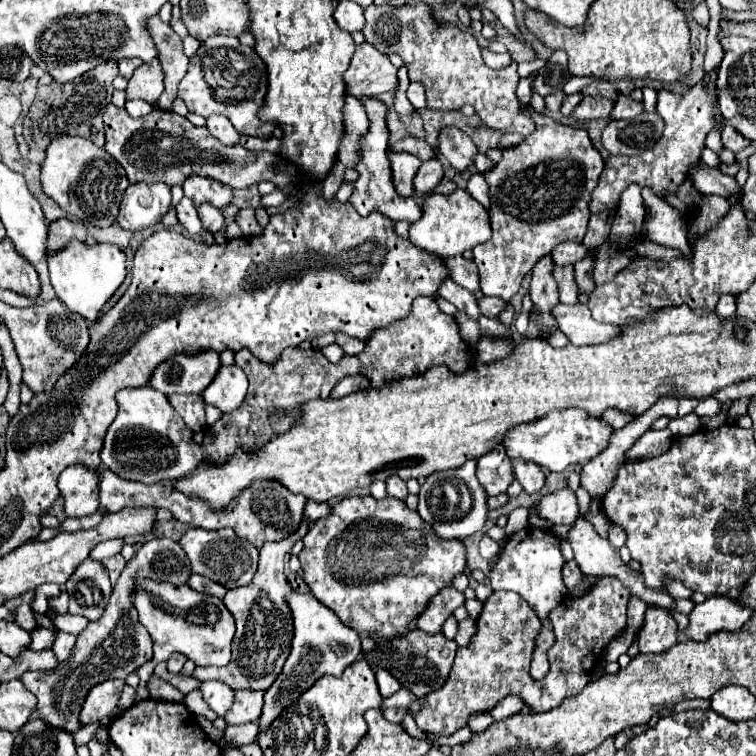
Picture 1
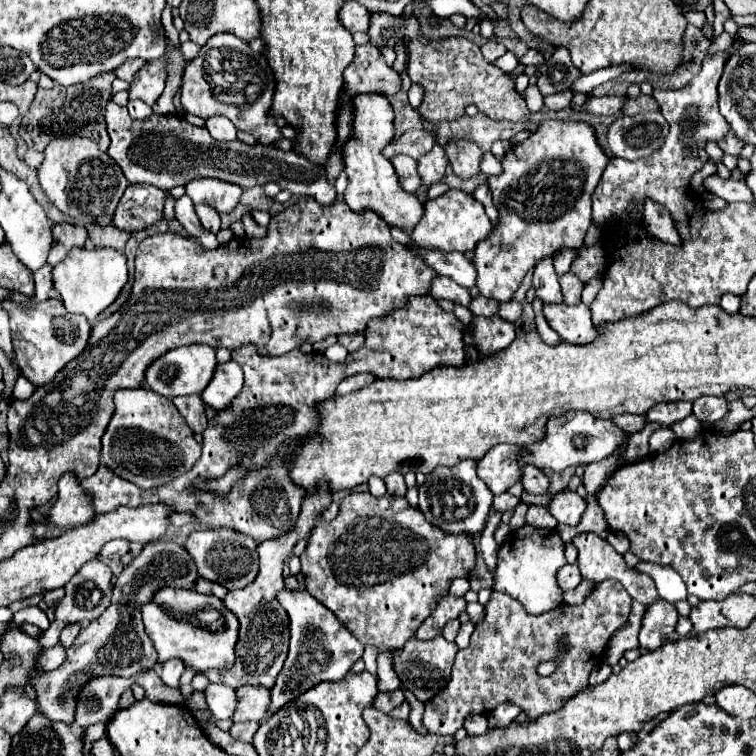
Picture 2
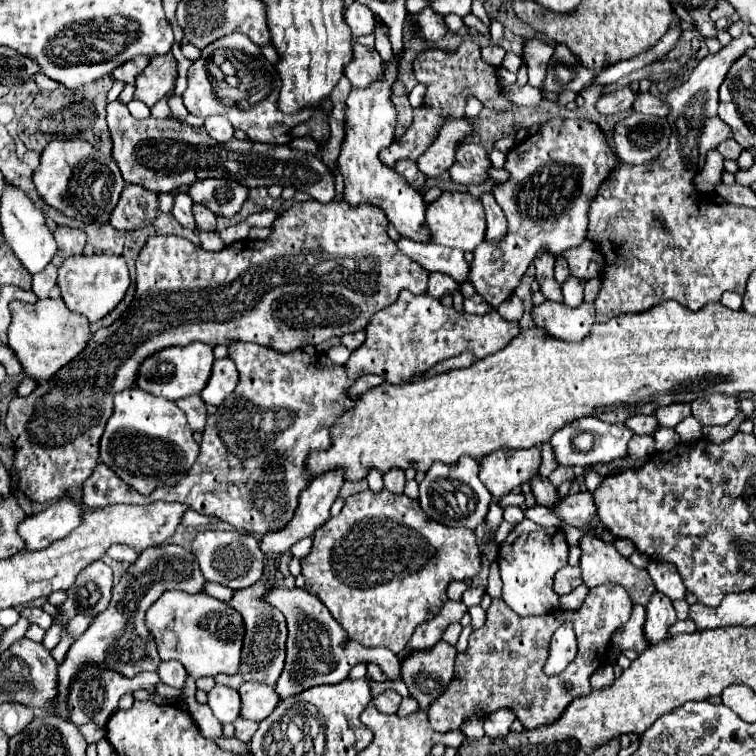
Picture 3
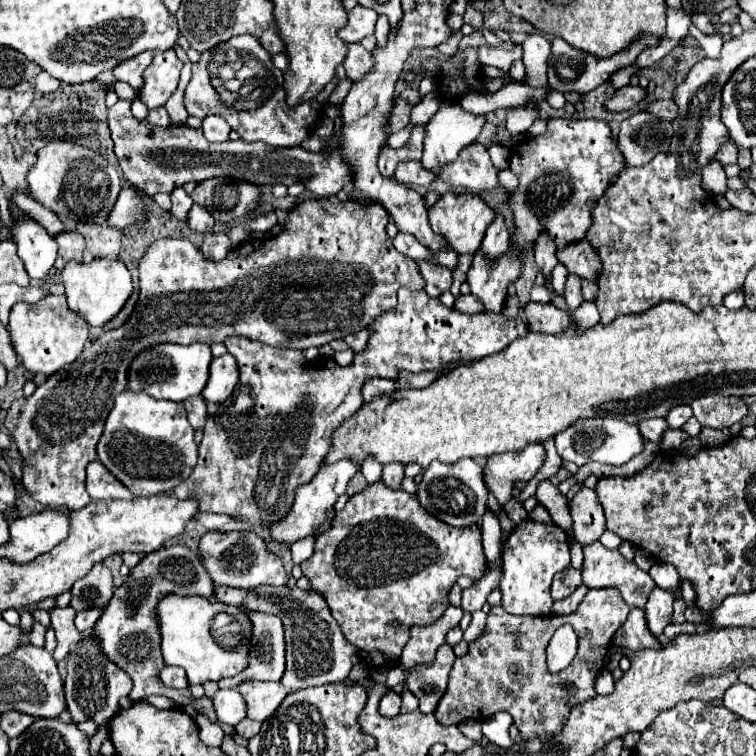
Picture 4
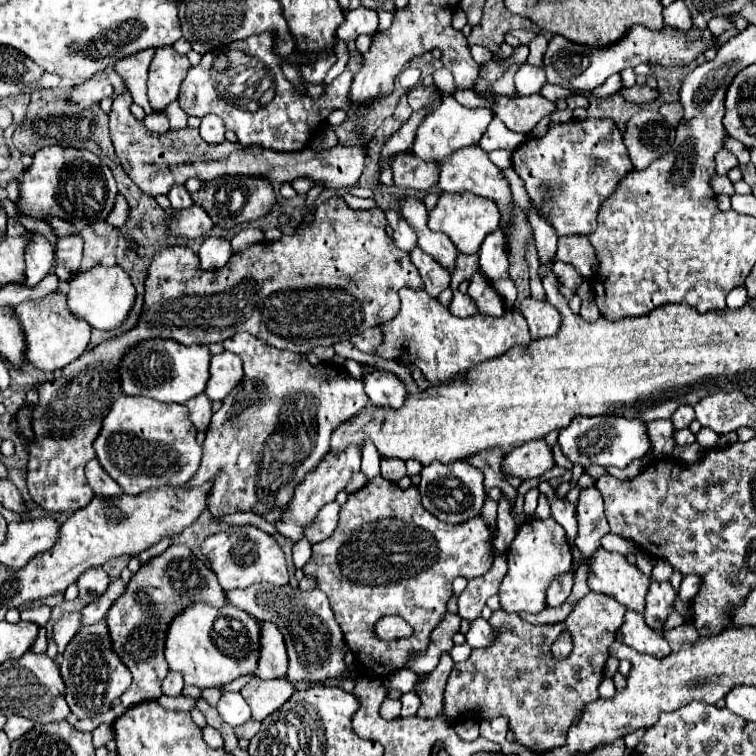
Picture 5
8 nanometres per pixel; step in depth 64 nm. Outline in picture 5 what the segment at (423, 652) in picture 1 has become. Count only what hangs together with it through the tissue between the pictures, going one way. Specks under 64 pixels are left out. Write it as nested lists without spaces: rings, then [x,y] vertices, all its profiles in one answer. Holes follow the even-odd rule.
[[[442,654],[436,670],[432,670],[416,686],[416,694],[422,700],[422,706],[418,710],[420,718],[438,718],[442,714],[442,710],[444,710],[444,688],[446,688],[448,674],[452,672],[452,666],[454,666],[454,662],[452,662],[450,654]]]

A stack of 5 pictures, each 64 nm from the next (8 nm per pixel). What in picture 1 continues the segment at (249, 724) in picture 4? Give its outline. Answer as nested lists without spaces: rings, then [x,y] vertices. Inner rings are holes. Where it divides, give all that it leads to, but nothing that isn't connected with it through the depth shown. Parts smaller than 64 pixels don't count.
[[[240,724],[240,726],[226,726],[224,738],[232,744],[252,744],[258,736],[258,724]]]

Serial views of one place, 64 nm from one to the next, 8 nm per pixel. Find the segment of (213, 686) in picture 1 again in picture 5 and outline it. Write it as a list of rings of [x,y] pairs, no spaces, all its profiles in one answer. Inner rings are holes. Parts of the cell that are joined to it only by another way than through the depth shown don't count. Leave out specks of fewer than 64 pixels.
[[[240,692],[222,694],[222,698],[218,702],[218,712],[220,712],[220,718],[224,722],[228,722],[230,726],[234,726],[234,728],[244,724],[244,722],[248,722],[252,718],[250,706],[246,704],[246,700],[242,698]]]

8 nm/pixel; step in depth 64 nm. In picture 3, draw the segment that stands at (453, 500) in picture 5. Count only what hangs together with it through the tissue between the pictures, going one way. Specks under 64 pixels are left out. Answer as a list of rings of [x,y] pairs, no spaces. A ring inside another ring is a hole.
[[[460,458],[456,466],[444,466],[442,462],[434,462],[432,470],[426,472],[424,480],[420,482],[420,506],[422,510],[436,522],[444,526],[464,526],[464,528],[476,528],[478,524],[484,522],[488,514],[488,506],[492,502],[492,494],[488,488],[480,482],[478,478],[480,464],[474,458]]]

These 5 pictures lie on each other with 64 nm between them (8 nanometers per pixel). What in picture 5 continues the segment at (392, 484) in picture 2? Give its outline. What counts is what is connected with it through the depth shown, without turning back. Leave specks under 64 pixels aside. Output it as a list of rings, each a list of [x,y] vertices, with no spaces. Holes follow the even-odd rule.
[[[382,458],[382,476],[390,482],[398,482],[402,476],[406,476],[406,462],[400,462],[400,458]]]

